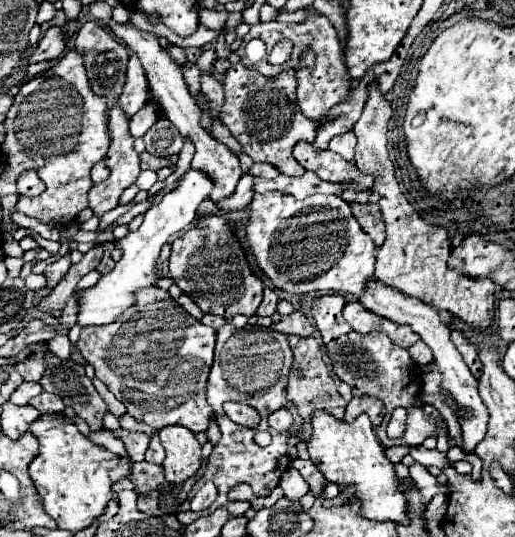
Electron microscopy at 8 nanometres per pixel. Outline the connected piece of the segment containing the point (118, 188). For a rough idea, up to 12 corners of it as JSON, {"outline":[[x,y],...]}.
{"outline":[[111,109],[111,175],[89,191],[97,217],[119,205],[139,175],[129,119]]}

